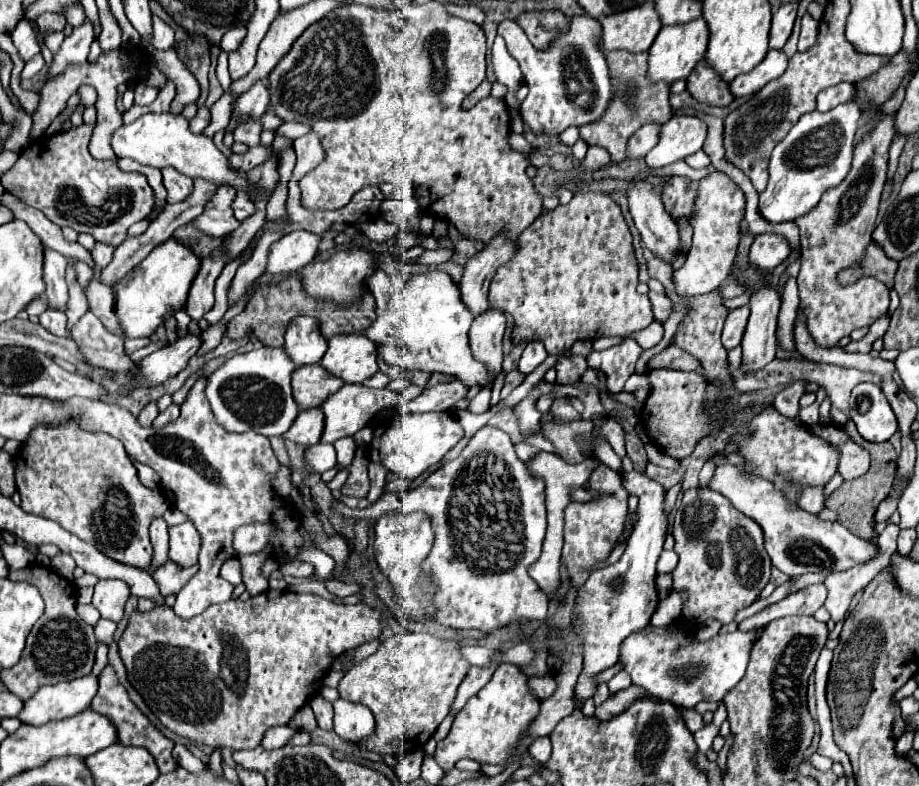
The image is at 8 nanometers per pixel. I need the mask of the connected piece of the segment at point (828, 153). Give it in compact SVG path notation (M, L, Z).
M855 102L839 104L821 114L809 112L775 146L769 158L769 182L759 194L759 214L771 224L793 222L817 206L821 194L837 186L849 172L853 160L853 138L861 112Z

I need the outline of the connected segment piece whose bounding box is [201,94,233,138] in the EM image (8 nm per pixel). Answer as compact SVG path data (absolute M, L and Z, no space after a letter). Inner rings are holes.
M223 94L223 96L211 106L211 122L209 122L209 126L207 126L201 134L213 138L215 132L225 130L225 126L227 126L229 120L231 120L231 100L233 100L233 94Z

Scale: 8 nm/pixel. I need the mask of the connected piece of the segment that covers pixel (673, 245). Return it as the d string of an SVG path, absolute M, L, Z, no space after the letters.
M643 178L629 180L627 200L641 240L659 258L673 262L679 250L679 230L673 218L665 212L661 196L653 190L653 184Z

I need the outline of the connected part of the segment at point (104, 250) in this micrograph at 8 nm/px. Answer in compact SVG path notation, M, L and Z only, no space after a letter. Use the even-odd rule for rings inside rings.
M95 244L93 252L91 252L93 254L93 260L97 262L97 270L95 272L101 272L111 262L113 252L115 252L115 248L109 246L109 244Z

